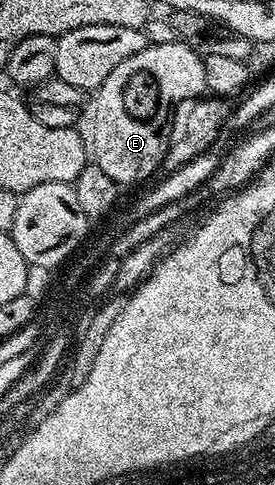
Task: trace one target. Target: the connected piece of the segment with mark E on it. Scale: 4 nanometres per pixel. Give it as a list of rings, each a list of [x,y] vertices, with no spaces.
[[[175,41],[172,43],[153,43],[151,42],[145,49],[136,53],[134,56],[128,57],[122,64],[118,65],[112,73],[108,75],[104,80],[102,86],[97,90],[96,96],[96,115],[94,117],[94,131],[92,133],[94,137],[94,143],[92,139],[92,157],[97,166],[112,178],[112,180],[119,183],[121,186],[126,187],[138,180],[140,180],[152,167],[155,168],[161,161],[158,155],[161,155],[162,147],[164,147],[164,141],[162,141],[162,133],[156,133],[160,129],[160,125],[164,123],[164,117],[166,117],[166,111],[168,111],[168,105],[174,103],[174,99],[178,99],[178,95],[187,95],[189,99],[197,100],[199,96],[206,91],[206,65],[203,56],[199,54],[197,50],[189,42]]]

